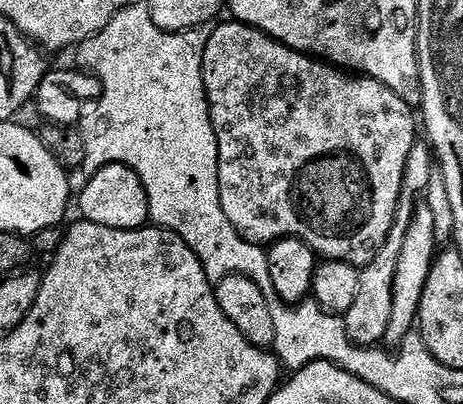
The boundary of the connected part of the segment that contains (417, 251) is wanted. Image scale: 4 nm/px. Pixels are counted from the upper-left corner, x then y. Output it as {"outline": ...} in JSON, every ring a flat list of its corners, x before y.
{"outline":[[425,203,416,204,415,213,411,216,411,222,405,231,405,237,401,243,401,253,397,255,397,265,393,271,393,303,392,310,389,311,389,325,385,336,388,346,402,345,404,338,416,328,421,299,436,256,437,242,433,231,433,211,429,211,429,207]]}

